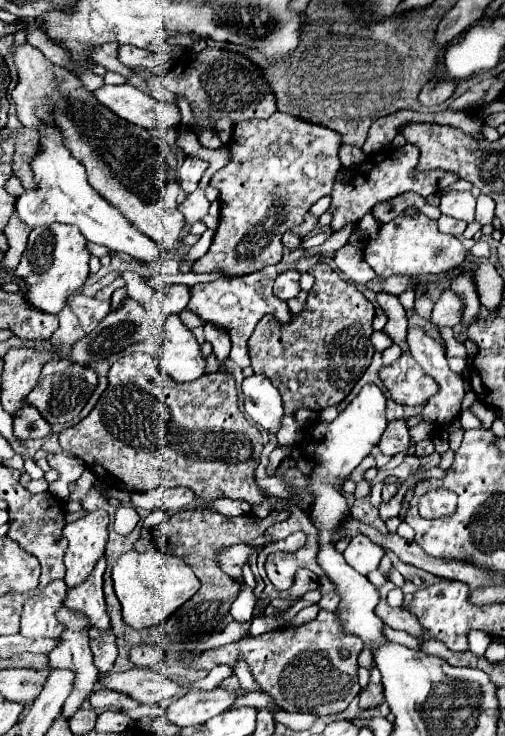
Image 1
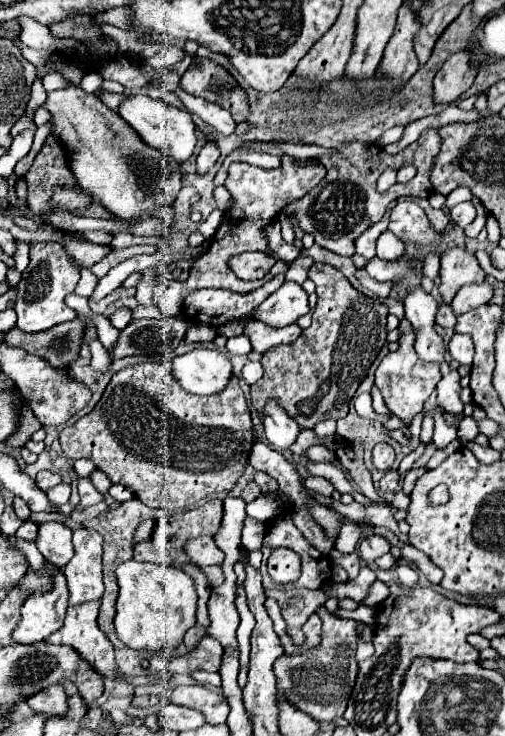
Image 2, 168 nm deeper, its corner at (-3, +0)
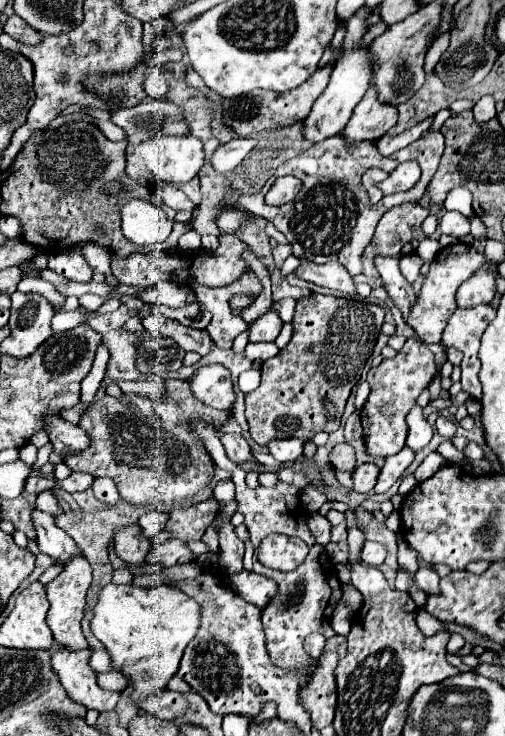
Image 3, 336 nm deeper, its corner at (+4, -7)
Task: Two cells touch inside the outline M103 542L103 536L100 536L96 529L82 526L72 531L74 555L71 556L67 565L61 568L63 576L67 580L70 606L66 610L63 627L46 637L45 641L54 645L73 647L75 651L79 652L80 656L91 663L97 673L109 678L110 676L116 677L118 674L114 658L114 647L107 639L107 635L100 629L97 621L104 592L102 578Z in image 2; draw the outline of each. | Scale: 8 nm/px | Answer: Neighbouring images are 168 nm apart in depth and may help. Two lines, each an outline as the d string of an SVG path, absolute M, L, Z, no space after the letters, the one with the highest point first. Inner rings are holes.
M82 526L72 531L74 555L61 568L67 580L70 605L102 598L103 542L96 529Z
M101 598L80 603L79 605L70 605L66 610L64 624L59 631L46 637L46 643L54 645L69 645L75 651L78 651L80 656L87 659L91 666L97 670L101 676L109 678L116 677L118 669L114 658L114 647L107 635L100 629L97 621L101 608Z

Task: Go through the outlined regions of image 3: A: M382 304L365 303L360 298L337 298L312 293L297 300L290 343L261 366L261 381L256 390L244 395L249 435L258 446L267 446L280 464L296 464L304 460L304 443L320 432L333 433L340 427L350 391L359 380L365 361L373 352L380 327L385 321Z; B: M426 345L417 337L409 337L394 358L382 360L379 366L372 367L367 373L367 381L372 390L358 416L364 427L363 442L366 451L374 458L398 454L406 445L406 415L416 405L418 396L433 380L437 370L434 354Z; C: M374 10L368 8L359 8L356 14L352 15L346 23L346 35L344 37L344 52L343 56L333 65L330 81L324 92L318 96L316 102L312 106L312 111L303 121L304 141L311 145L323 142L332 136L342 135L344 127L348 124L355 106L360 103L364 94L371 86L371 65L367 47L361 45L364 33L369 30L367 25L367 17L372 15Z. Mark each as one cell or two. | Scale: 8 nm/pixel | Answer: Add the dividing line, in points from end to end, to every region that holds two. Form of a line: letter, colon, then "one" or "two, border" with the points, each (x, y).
A: two, border (304, 442), (299, 438), (281, 438), (273, 440), (266, 445)
B: one
C: one

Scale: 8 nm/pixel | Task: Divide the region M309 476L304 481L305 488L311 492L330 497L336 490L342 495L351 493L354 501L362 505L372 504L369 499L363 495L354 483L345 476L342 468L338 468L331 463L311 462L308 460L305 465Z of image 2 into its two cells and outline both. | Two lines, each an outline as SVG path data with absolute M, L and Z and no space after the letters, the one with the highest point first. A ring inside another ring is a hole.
M308 460L305 465L307 471L310 475L315 475L315 477L325 477L328 481L333 483L336 491L339 491L342 495L345 493L351 493L353 495L354 501L362 505L372 504L369 499L363 495L354 483L350 483L350 479L345 476L342 468L338 468L331 463L319 463L311 462Z
M309 475L304 481L305 488L311 492L330 497L335 491L335 487L331 481L325 479L325 477L315 477L315 475Z

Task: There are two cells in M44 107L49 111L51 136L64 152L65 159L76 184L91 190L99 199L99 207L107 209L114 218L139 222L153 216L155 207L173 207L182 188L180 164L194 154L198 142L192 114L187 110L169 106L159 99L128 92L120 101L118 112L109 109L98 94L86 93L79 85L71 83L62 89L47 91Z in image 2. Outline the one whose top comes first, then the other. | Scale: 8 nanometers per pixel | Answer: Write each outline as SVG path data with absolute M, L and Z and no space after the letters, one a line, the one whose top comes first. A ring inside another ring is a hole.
M71 83L62 89L47 91L46 96L44 107L51 115L48 121L52 127L51 136L60 144L76 184L91 190L99 199L99 207L107 209L114 218L127 222L139 222L154 217L157 206L164 209L173 207L183 185L179 161L143 141L118 112L109 109L104 101L101 101L96 92L86 93L79 85Z
M127 92L123 101L120 101L118 113L128 125L131 125L132 129L135 129L143 141L159 149L161 153L170 155L180 164L194 154L195 145L198 142L195 132L197 128L189 111L169 106L147 95L138 93L130 95Z

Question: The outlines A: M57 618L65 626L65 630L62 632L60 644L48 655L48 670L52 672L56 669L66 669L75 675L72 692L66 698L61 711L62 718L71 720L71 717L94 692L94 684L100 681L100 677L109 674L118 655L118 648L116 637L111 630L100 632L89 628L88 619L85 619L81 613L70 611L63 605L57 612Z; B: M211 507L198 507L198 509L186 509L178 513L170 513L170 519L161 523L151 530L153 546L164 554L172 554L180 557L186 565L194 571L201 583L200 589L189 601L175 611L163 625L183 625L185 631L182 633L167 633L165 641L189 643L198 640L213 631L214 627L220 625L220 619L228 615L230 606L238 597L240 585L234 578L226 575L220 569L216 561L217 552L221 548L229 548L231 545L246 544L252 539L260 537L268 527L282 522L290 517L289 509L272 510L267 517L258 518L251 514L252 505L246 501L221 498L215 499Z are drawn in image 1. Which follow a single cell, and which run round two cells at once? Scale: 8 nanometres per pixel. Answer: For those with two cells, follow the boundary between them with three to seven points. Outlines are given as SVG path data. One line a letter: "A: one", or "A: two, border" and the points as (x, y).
A: two, border (89, 628), (88, 645), (92, 656), (92, 663), (100, 676)
B: two, border (211, 507), (227, 516), (250, 514)

